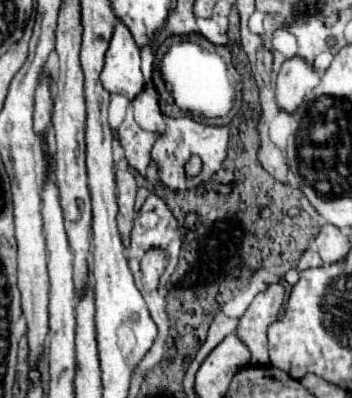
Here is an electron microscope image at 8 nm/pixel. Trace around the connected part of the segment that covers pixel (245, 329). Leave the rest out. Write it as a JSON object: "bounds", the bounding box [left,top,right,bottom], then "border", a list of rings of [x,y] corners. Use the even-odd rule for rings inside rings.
{"bounds":[237,282,287,362],"border":[[[271,282],[265,292],[259,292],[253,298],[247,312],[239,318],[237,336],[255,356],[251,362],[269,362],[267,328],[279,318],[285,296],[287,292],[283,282]],[[257,356],[261,356],[261,360],[257,360]]]}

